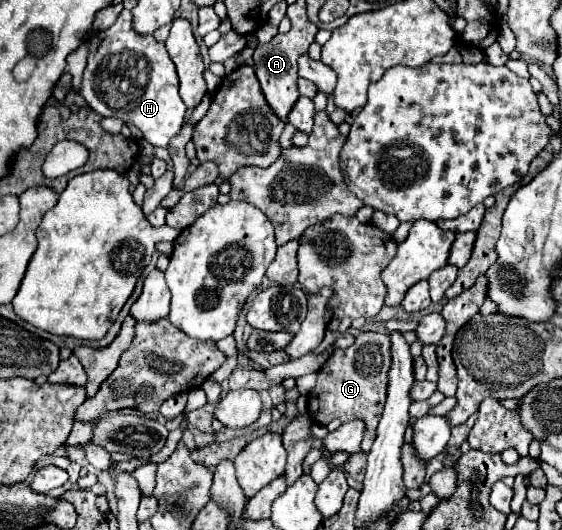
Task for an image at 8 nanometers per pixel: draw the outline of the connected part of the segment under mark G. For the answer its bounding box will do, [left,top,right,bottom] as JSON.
[307,332,391,454]

